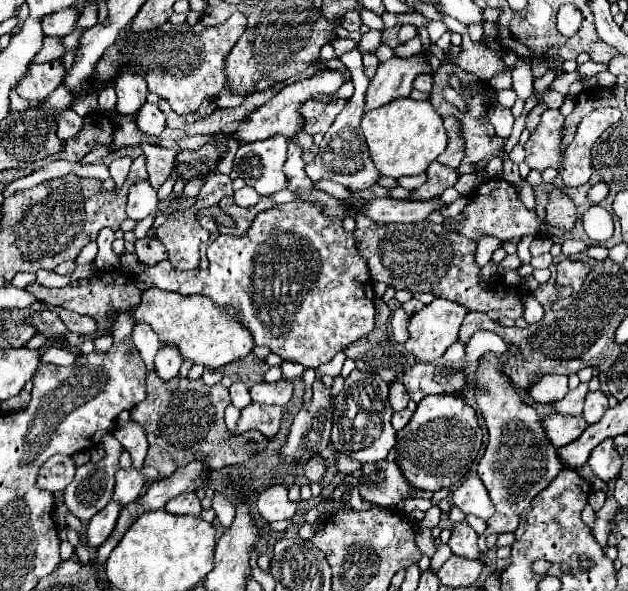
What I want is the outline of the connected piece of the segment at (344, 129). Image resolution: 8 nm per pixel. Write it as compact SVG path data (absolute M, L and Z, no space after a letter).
M358 49L346 53L340 57L340 61L350 69L352 73L352 83L356 87L352 99L348 101L348 105L342 109L342 113L336 117L334 125L330 127L330 133L324 135L324 141L320 145L320 153L316 155L314 163L306 165L304 171L306 175L312 179L312 181L322 181L322 179L330 179L330 181L336 181L352 191L358 191L358 189L368 189L372 185L378 183L380 179L380 173L378 169L374 169L374 163L368 155L368 147L366 147L366 141L364 141L364 135L362 135L362 129L360 129L360 119L362 119L362 107L364 107L364 95L366 95L366 89L370 85L370 79L364 75L364 69L362 69L362 55Z

